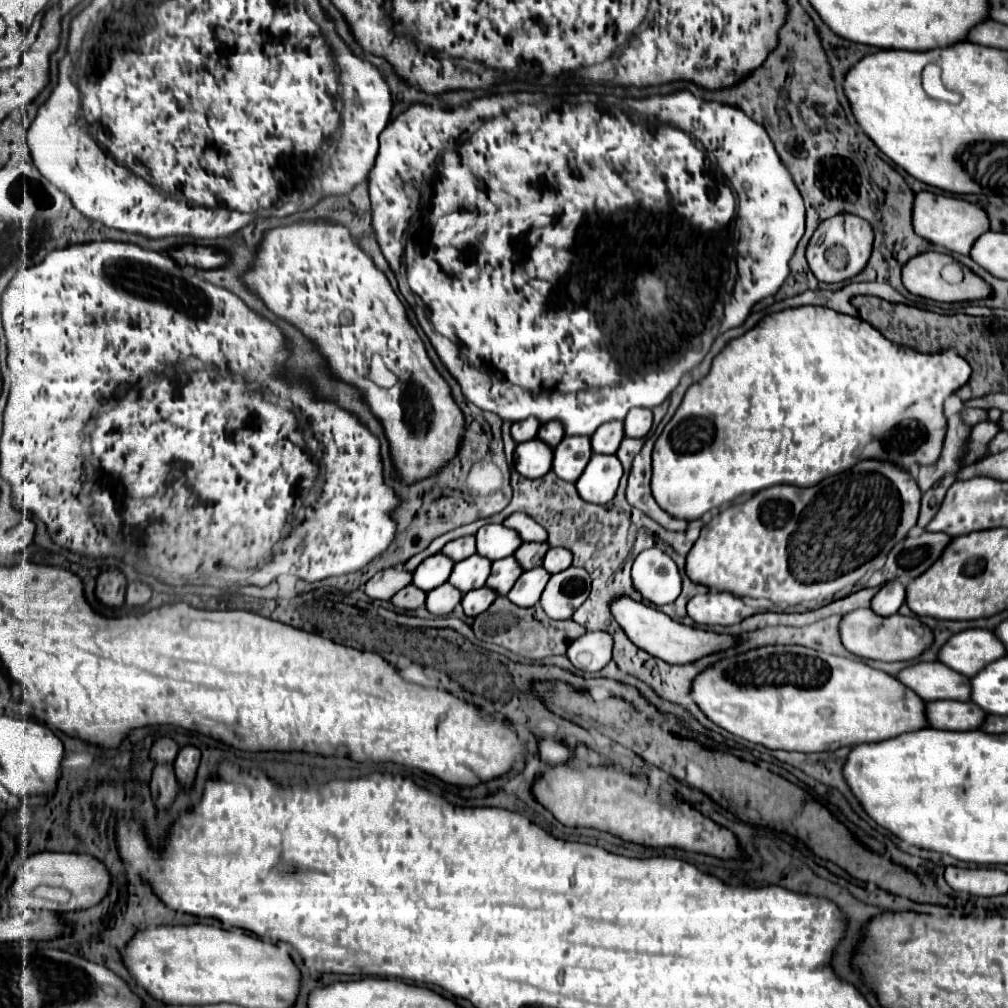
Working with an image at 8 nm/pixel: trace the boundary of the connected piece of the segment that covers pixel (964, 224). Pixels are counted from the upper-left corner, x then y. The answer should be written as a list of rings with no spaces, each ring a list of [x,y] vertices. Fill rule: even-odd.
[[[919,192],[915,194],[915,206],[913,206],[913,228],[919,236],[927,238],[933,244],[945,246],[951,252],[957,254],[969,254],[975,240],[989,232],[989,216],[983,208],[977,204],[971,204],[967,200],[951,198],[951,196],[941,196],[933,192]]]

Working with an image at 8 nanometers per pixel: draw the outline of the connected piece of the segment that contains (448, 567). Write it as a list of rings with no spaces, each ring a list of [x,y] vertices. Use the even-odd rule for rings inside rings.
[[[443,552],[433,554],[417,566],[417,570],[413,572],[413,584],[417,588],[429,592],[449,580],[453,566],[455,566],[455,562],[449,556],[445,556]]]

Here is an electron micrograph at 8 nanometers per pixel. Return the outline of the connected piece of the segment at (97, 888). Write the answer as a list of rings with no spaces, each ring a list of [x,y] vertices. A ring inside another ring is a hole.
[[[39,852],[25,860],[25,864],[19,868],[15,884],[11,886],[11,894],[5,900],[9,912],[21,912],[25,908],[45,908],[45,910],[85,910],[91,906],[97,906],[101,902],[111,886],[111,874],[105,868],[105,864],[89,854],[77,854],[77,852]],[[39,886],[51,886],[51,888],[63,888],[71,894],[69,902],[59,904],[49,898],[35,896],[35,890]]]

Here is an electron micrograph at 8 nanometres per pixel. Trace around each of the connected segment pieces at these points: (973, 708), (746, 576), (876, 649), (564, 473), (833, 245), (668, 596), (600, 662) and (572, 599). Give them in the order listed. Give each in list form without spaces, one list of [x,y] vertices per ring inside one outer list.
[[[939,700],[927,704],[927,720],[937,730],[977,730],[985,718],[987,712],[971,702]]]
[[[861,460],[857,462],[853,468],[837,474],[837,476],[829,476],[825,480],[821,480],[815,486],[809,488],[797,488],[797,486],[775,486],[775,488],[765,488],[761,492],[757,492],[755,496],[751,496],[745,504],[731,504],[729,508],[721,510],[719,514],[715,514],[711,518],[711,522],[707,526],[701,528],[701,534],[697,538],[697,542],[693,544],[691,552],[687,554],[687,564],[685,564],[685,572],[687,576],[695,582],[695,584],[703,584],[721,592],[729,592],[735,596],[751,596],[751,598],[767,598],[775,604],[785,602],[785,604],[799,604],[803,602],[803,584],[817,584],[817,582],[827,582],[827,580],[835,580],[839,576],[845,574],[845,586],[849,584],[857,584],[865,572],[873,570],[875,560],[879,558],[879,568],[883,568],[885,564],[885,556],[889,554],[889,550],[907,536],[907,532],[917,524],[917,516],[919,516],[919,502],[921,502],[921,490],[917,486],[917,482],[913,480],[913,476],[907,470],[901,470],[895,464],[887,464],[883,460]]]
[[[859,608],[855,612],[849,612],[841,620],[841,640],[845,648],[857,656],[871,658],[871,660],[883,660],[883,662],[907,662],[917,656],[921,656],[931,644],[933,644],[933,630],[925,626],[919,618],[893,614],[889,618],[873,614],[869,608]]]
[[[565,436],[553,450],[553,470],[561,480],[575,482],[585,470],[593,450],[589,436]]]
[[[841,212],[839,216],[833,216],[829,220],[823,220],[817,226],[817,232],[811,236],[811,242],[807,246],[807,262],[811,272],[821,282],[843,282],[853,276],[857,276],[873,248],[873,230],[869,222],[859,222],[859,216]]]
[[[643,550],[633,562],[633,588],[655,606],[671,604],[681,594],[677,564],[661,550]]]
[[[585,632],[571,642],[567,656],[571,664],[583,672],[599,672],[609,660],[613,650],[613,636],[609,632]]]
[[[569,566],[561,574],[553,574],[543,590],[539,604],[553,620],[567,620],[587,600],[591,592],[591,576],[585,568]]]

